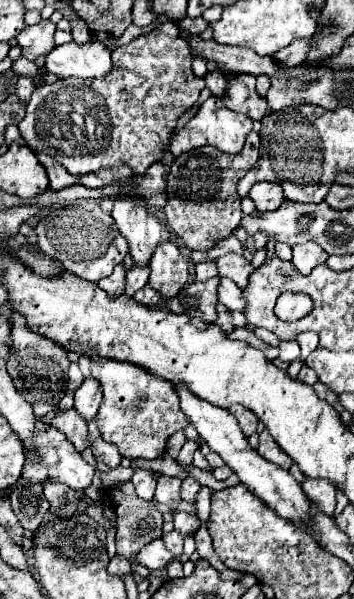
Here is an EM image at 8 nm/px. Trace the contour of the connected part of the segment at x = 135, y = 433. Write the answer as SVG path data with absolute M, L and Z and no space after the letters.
M95 355L91 377L95 377L103 389L103 401L95 417L101 437L109 443L115 443L123 457L157 459L165 453L167 439L175 431L181 431L189 425L187 417L183 417L179 409L175 387L135 363Z

